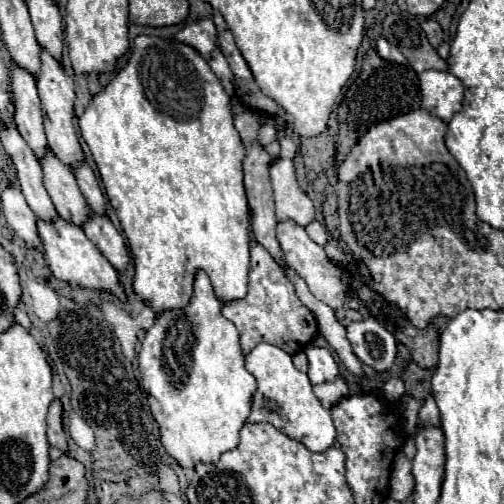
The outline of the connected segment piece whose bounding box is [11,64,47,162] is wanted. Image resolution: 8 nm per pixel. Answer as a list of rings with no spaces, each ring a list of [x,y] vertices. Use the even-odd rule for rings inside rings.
[[[11,64],[11,88],[15,102],[15,126],[41,162],[41,156],[47,152],[47,136],[43,128],[43,112],[35,80],[31,74]]]

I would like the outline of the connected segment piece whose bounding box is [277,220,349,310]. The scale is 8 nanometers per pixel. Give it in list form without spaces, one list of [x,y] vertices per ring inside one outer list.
[[[293,220],[277,224],[277,240],[281,242],[287,264],[299,272],[299,276],[307,282],[313,296],[317,300],[329,304],[333,310],[339,310],[343,306],[343,300],[345,300],[345,294],[347,294],[347,288],[349,288],[349,276],[343,274],[343,270],[327,258],[325,250],[307,236],[305,228],[295,224]]]

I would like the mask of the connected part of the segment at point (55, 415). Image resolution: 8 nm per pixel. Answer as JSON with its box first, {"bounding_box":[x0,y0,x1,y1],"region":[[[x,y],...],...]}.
{"bounding_box":[47,400,67,452],"region":[[[53,400],[47,414],[47,440],[51,446],[67,452],[67,436],[63,430],[63,406],[61,400]]]}

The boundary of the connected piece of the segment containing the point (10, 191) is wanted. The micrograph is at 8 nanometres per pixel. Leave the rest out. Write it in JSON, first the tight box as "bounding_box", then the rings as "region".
{"bounding_box":[1,184,41,248],"region":[[[11,184],[7,190],[3,190],[1,196],[1,208],[3,214],[13,228],[13,232],[31,248],[41,248],[41,238],[37,232],[37,218],[27,206],[23,192],[19,186]]]}

